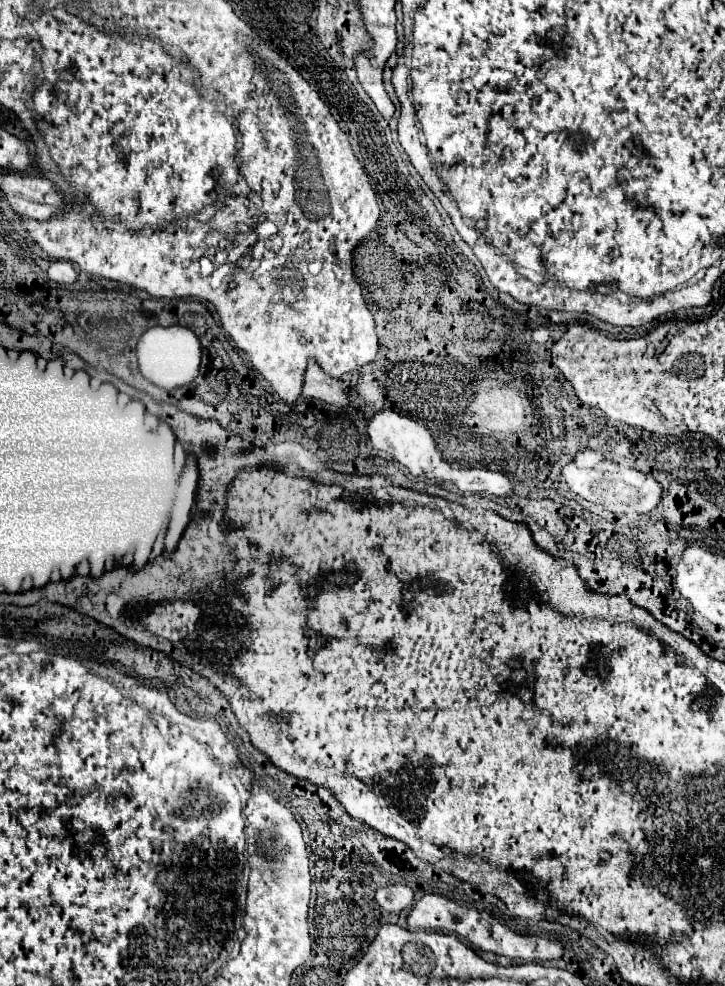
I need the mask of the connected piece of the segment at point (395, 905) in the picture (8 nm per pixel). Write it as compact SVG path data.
M396 884L396 886L384 886L376 890L376 902L380 904L380 908L384 908L386 912L402 912L412 904L414 892L410 886L404 884Z

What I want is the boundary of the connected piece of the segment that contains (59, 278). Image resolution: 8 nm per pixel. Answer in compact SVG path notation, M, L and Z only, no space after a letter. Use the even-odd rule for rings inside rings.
M52 262L48 268L48 276L50 276L50 280L54 280L58 284L66 284L66 286L74 284L78 280L78 274L70 262Z

